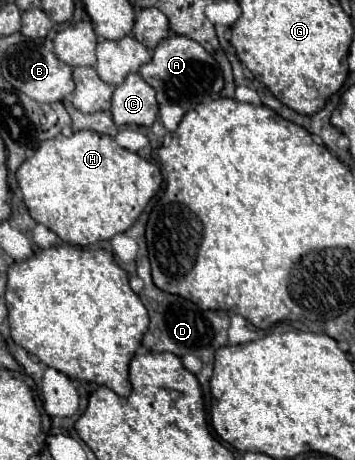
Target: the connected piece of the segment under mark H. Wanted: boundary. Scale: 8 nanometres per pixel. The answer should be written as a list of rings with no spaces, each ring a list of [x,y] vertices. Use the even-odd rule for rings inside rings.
[[[77,131],[69,137],[59,135],[55,139],[43,141],[35,155],[17,169],[17,181],[29,215],[37,223],[43,223],[55,231],[65,243],[87,247],[99,241],[107,241],[117,233],[125,233],[139,219],[151,197],[159,191],[163,177],[157,165],[149,163],[133,151],[119,147],[113,137],[101,135],[97,131]]]

